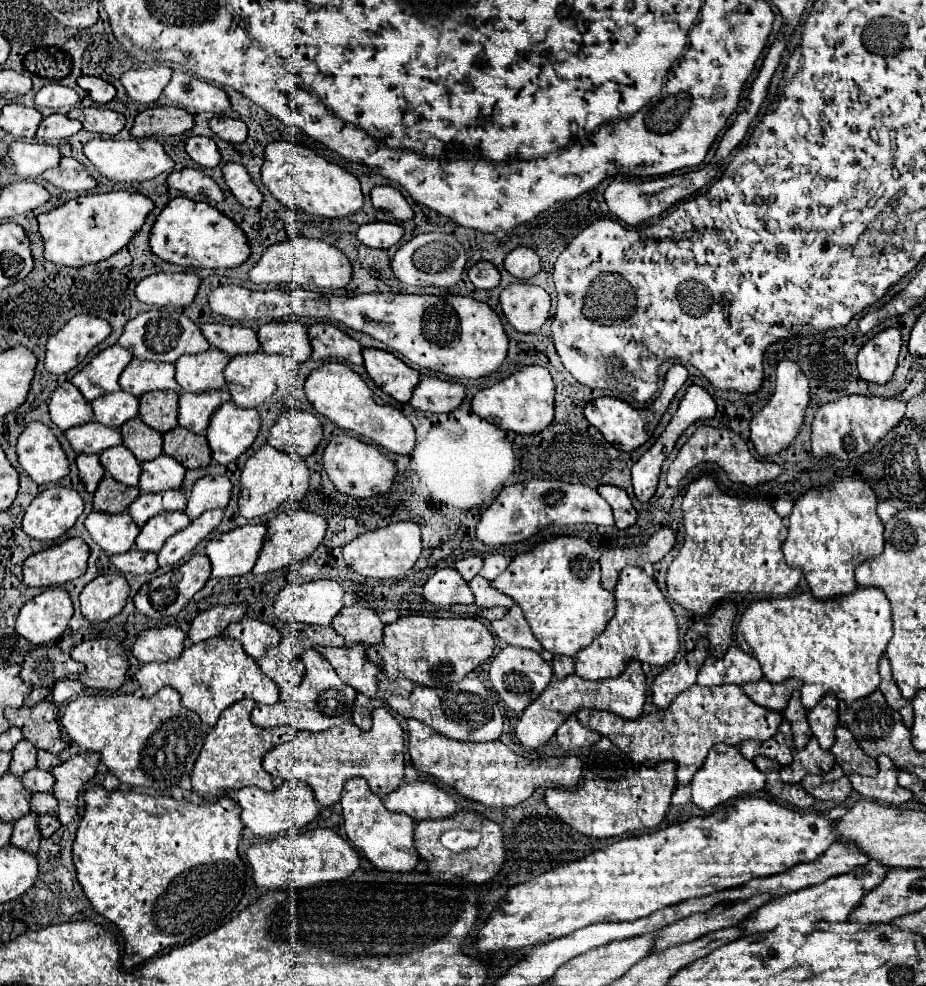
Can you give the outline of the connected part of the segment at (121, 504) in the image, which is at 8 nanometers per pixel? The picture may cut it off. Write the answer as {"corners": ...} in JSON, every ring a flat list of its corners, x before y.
{"corners":[[106,475,94,493,94,509,106,513,124,513,138,495,138,487,126,487]]}

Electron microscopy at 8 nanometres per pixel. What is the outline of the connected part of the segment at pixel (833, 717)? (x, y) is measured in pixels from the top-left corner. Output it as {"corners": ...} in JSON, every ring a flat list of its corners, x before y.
{"corners":[[826,695,814,709,808,711,808,723,820,747,830,749,834,745,834,729,838,727,838,699]]}

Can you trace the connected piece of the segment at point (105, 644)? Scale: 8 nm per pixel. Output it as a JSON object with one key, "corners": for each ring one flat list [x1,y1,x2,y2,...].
{"corners":[[92,639,84,641,72,649,72,659,84,663,86,671,76,679,82,681,84,687,114,693,122,687,128,661,124,655,124,645,120,639]]}

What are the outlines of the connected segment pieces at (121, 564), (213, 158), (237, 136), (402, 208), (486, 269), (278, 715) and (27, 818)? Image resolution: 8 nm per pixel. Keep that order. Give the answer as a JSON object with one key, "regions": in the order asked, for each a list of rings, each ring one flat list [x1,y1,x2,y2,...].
{"regions":[[[130,549,126,553,112,555,110,561,122,573,142,575,142,573,154,573,158,569,156,553,144,553,144,551,138,551,138,549]],[[190,137,186,141,186,151,200,167,216,167,222,159,214,139,210,137]],[[212,117,210,119,210,129,224,141,230,143,242,143,248,137,248,127,240,119,230,119,230,117]],[[388,185,374,187,372,193,370,193,370,197,372,197,372,205,376,209,388,211,396,221,408,221,408,219,414,217,412,207,402,197,402,193,398,189,394,189,394,187,388,187]],[[476,263,468,271,468,277,478,289,494,289,500,283,500,273,492,263]],[[308,649,302,655,302,661,306,665,304,681,298,689,292,691,292,695,286,701,278,701,274,705,256,705,252,711,252,723,262,729,282,727,290,725,294,729,306,729,306,731,326,731,334,725,342,725,346,721,352,721,352,703,356,699,356,691,340,681,336,671,330,667,330,663,314,649]],[[28,813,22,819,18,819,14,823,14,831,10,837,10,843,14,847,20,847,28,853,36,853,38,845,40,845,40,831,36,827,36,815]]]}

